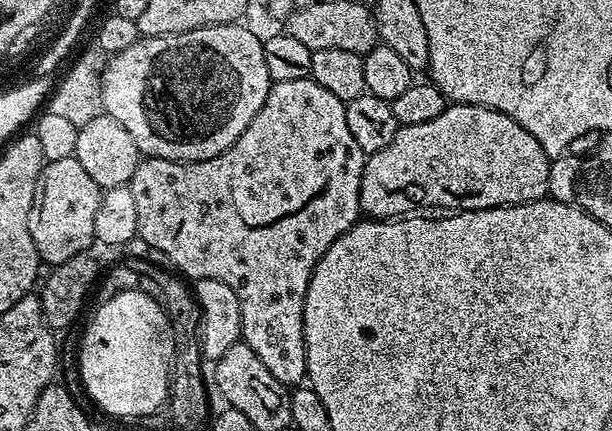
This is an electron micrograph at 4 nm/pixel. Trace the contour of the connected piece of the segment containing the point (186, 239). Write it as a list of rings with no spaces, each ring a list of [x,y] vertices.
[[[310,77],[301,80],[272,82],[269,96],[265,96],[265,104],[259,109],[257,116],[253,116],[253,120],[247,125],[245,132],[241,132],[241,136],[225,152],[200,162],[174,162],[168,158],[144,157],[133,172],[129,183],[133,192],[133,201],[137,207],[138,237],[144,238],[153,248],[165,252],[168,263],[180,275],[191,280],[200,278],[221,280],[221,284],[229,284],[229,288],[233,288],[233,292],[241,304],[242,341],[247,342],[249,348],[253,348],[253,352],[257,352],[261,364],[265,364],[265,368],[269,368],[269,372],[273,372],[273,376],[277,376],[281,385],[288,388],[298,387],[307,377],[303,313],[305,312],[305,296],[309,288],[309,280],[313,276],[321,256],[325,256],[325,252],[329,252],[333,243],[361,218],[359,197],[361,196],[361,176],[363,175],[365,155],[357,144],[357,140],[353,140],[353,135],[349,132],[349,124],[345,124],[346,107],[346,102],[337,100],[337,96],[333,96],[333,92],[321,88],[321,84],[317,84]]]

